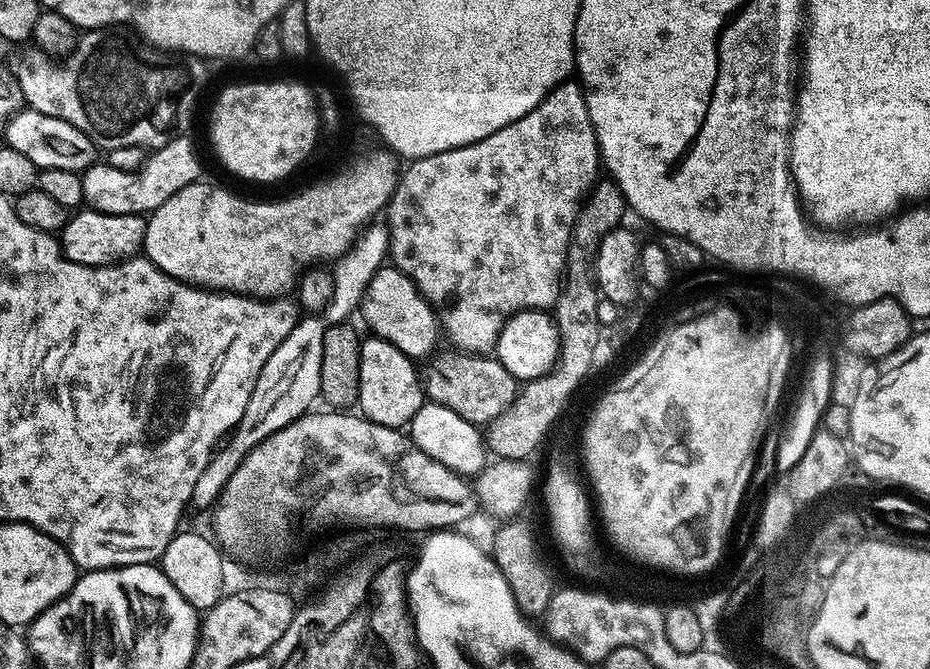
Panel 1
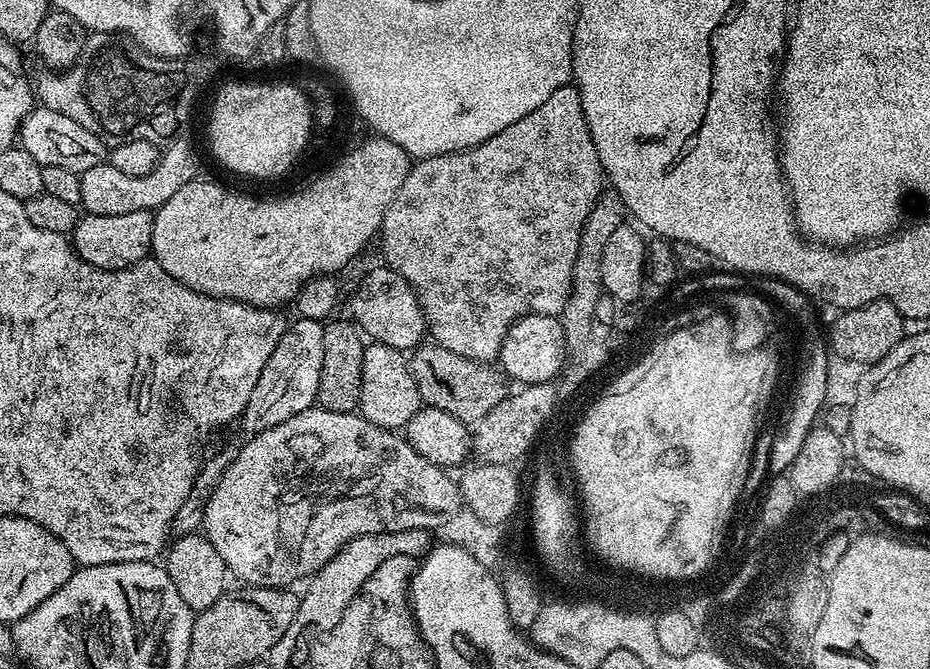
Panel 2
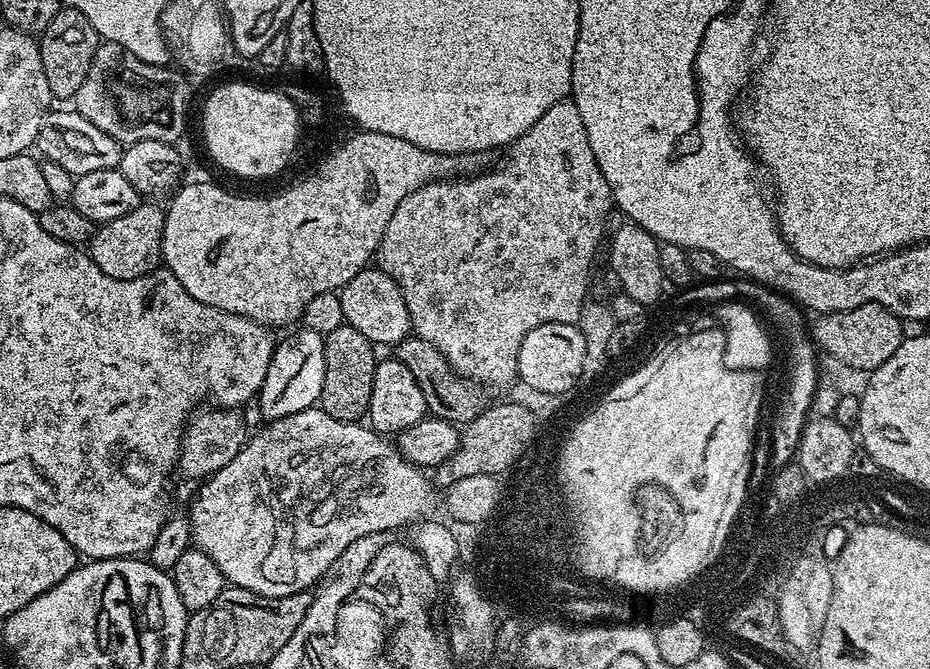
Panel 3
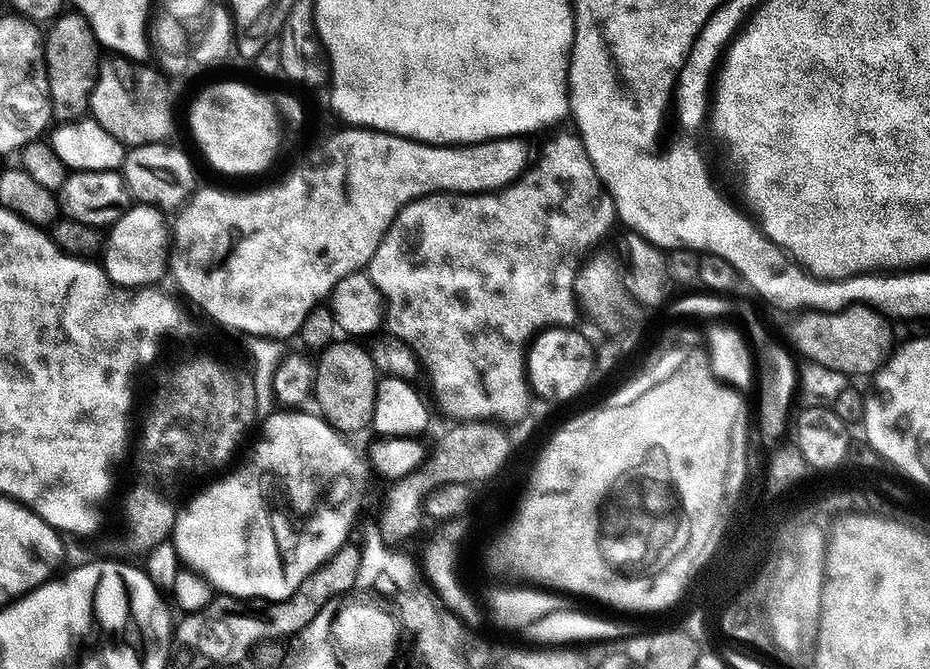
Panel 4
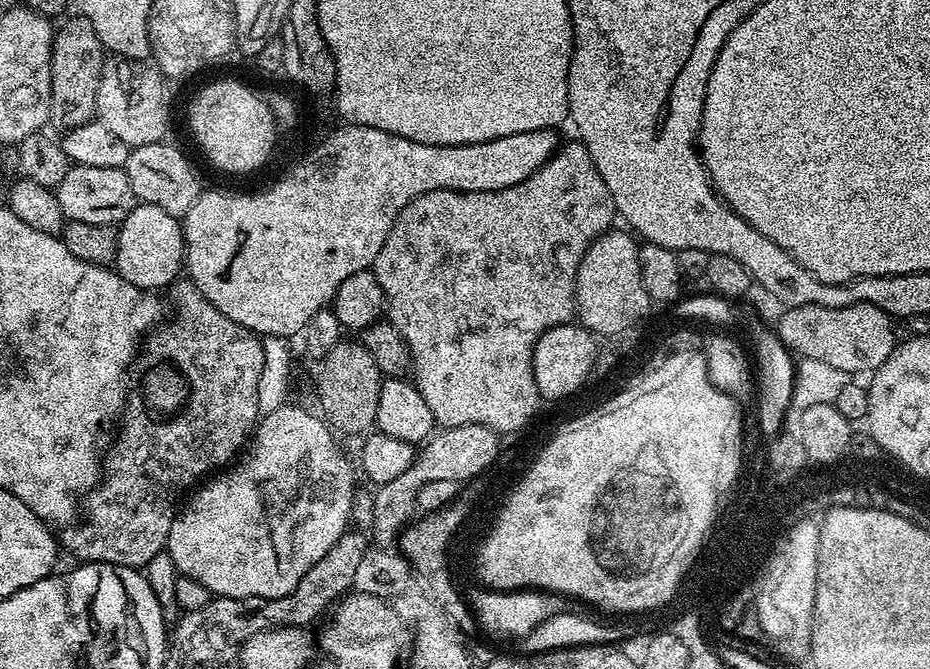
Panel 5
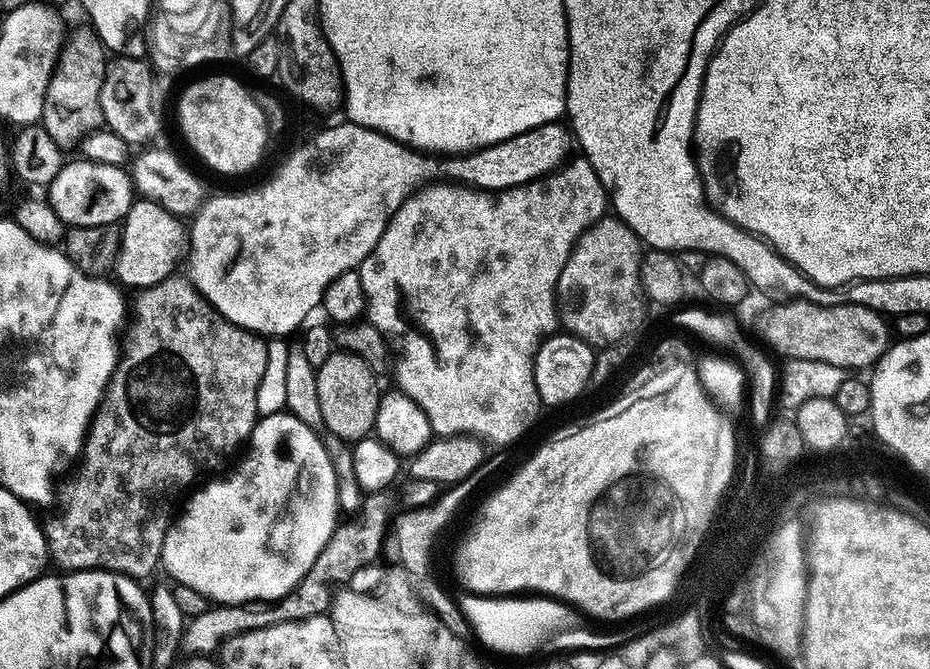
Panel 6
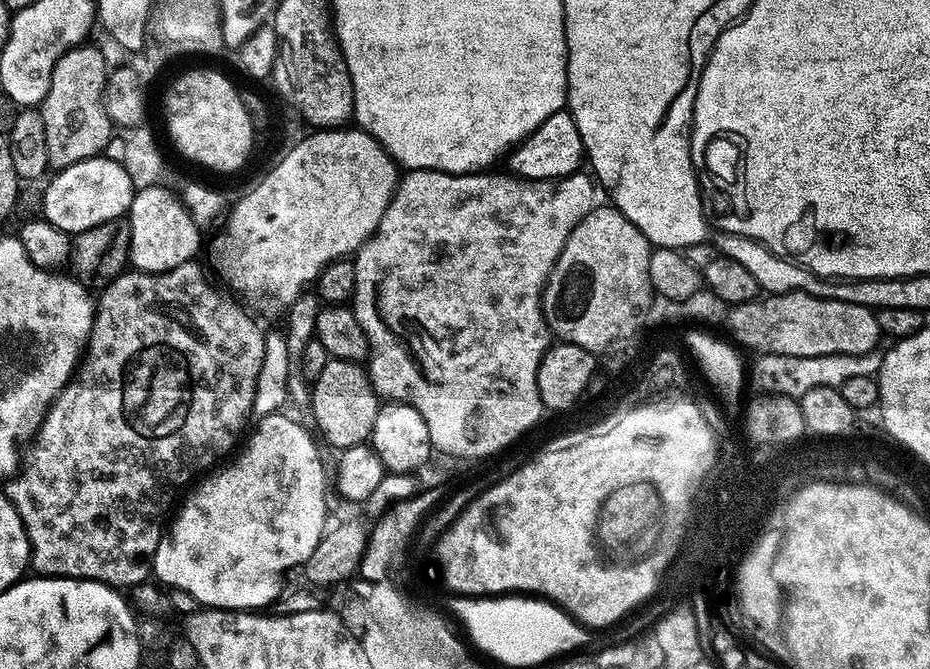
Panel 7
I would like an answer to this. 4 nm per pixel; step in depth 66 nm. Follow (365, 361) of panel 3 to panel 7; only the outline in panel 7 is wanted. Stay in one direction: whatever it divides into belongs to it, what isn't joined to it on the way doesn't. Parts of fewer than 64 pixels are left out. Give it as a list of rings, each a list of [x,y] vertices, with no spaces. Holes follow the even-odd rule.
[[[329,359],[322,370],[311,381],[311,416],[316,418],[315,431],[325,436],[336,450],[371,441],[374,418],[378,418],[382,400],[376,395],[376,387],[363,363],[355,364],[349,360]]]

